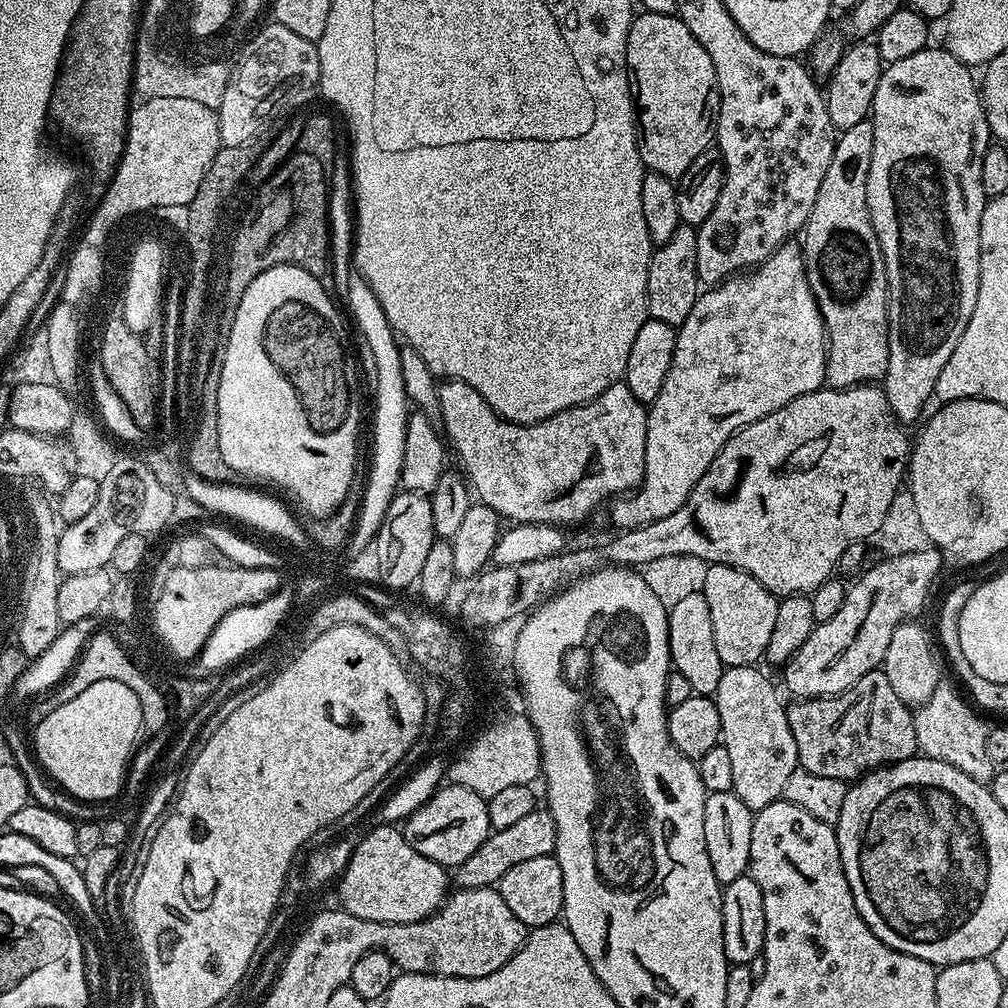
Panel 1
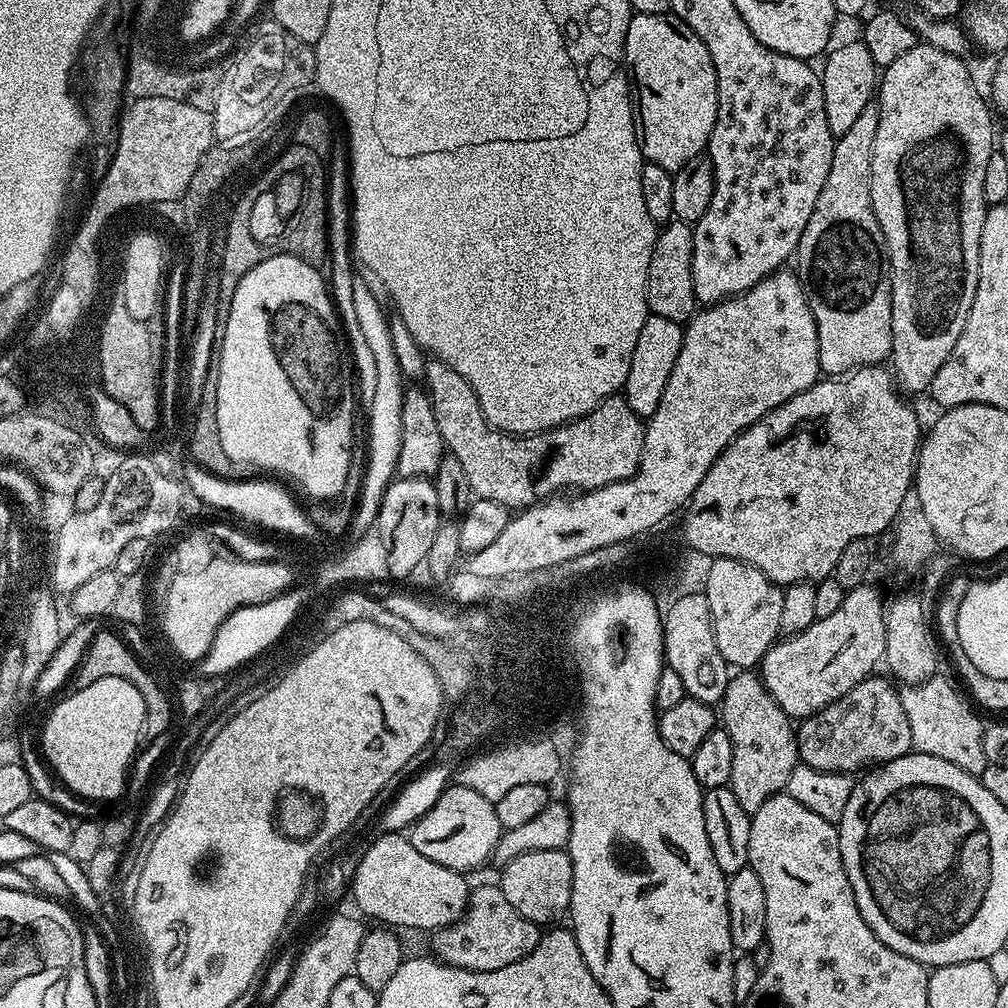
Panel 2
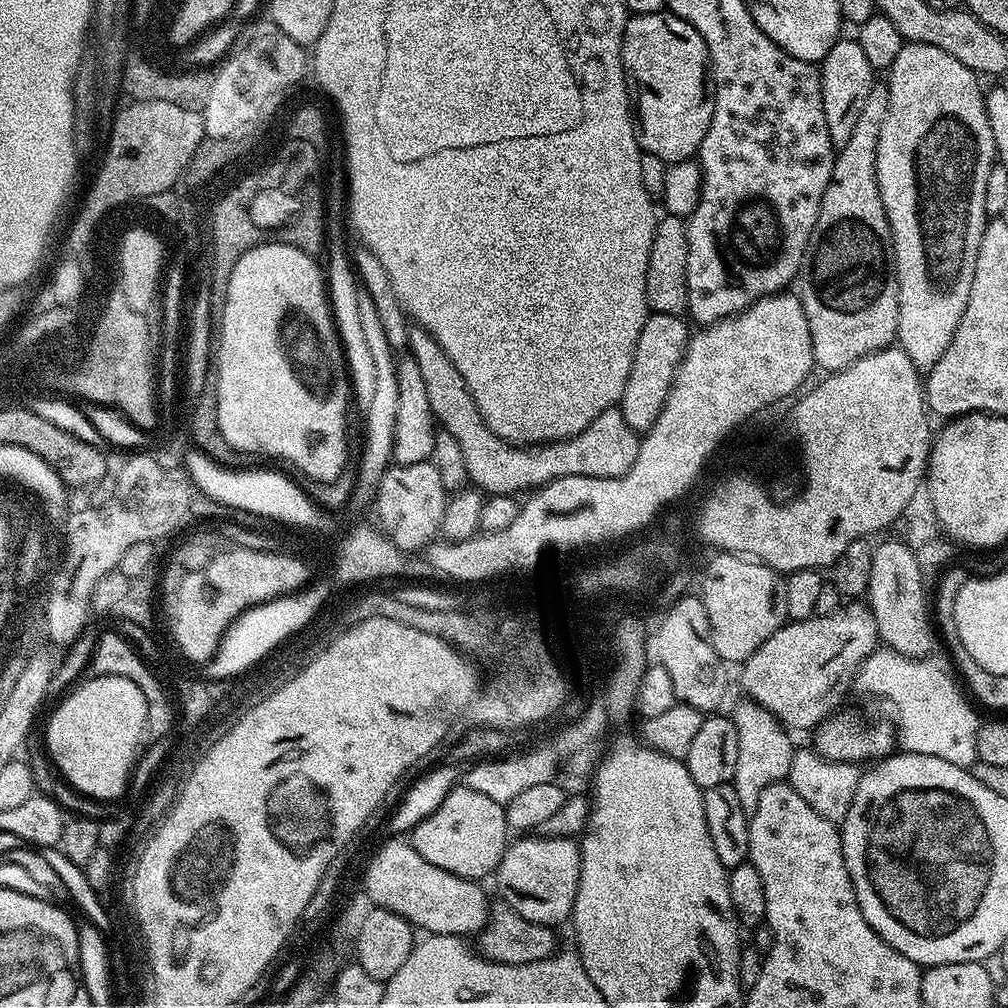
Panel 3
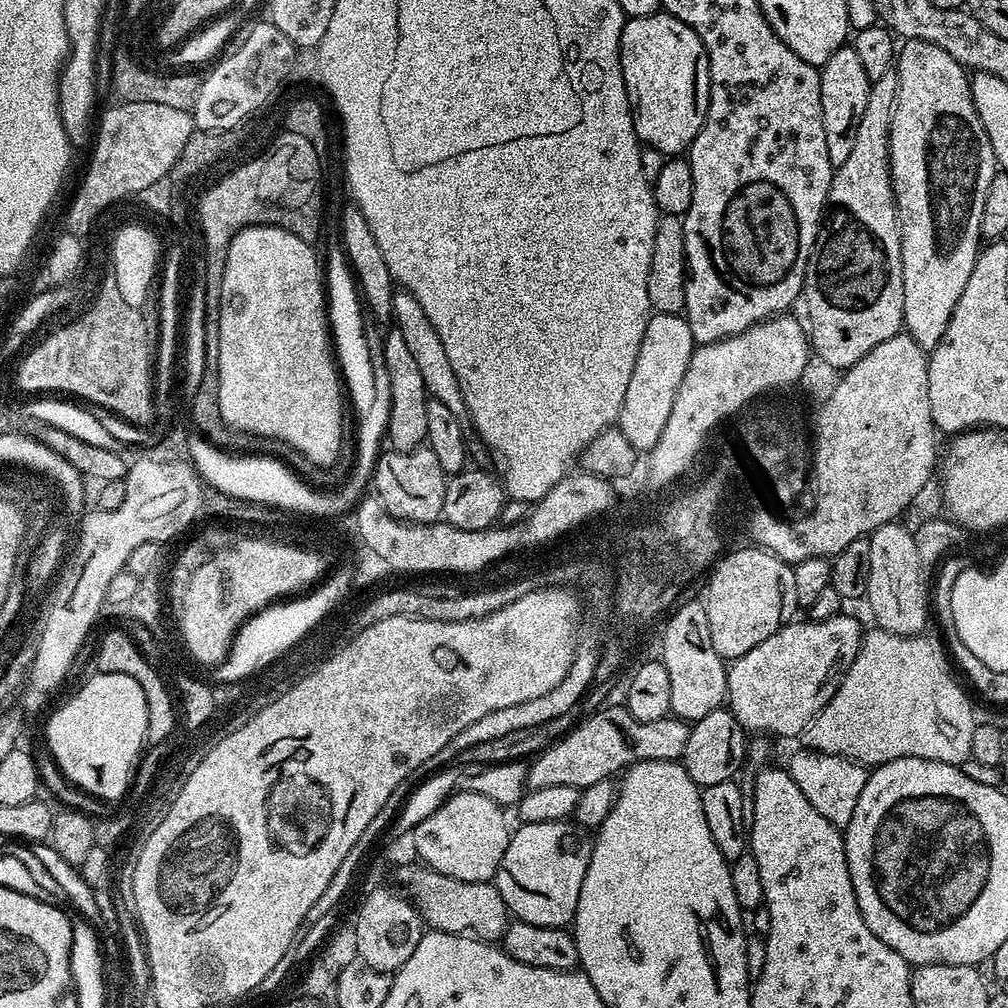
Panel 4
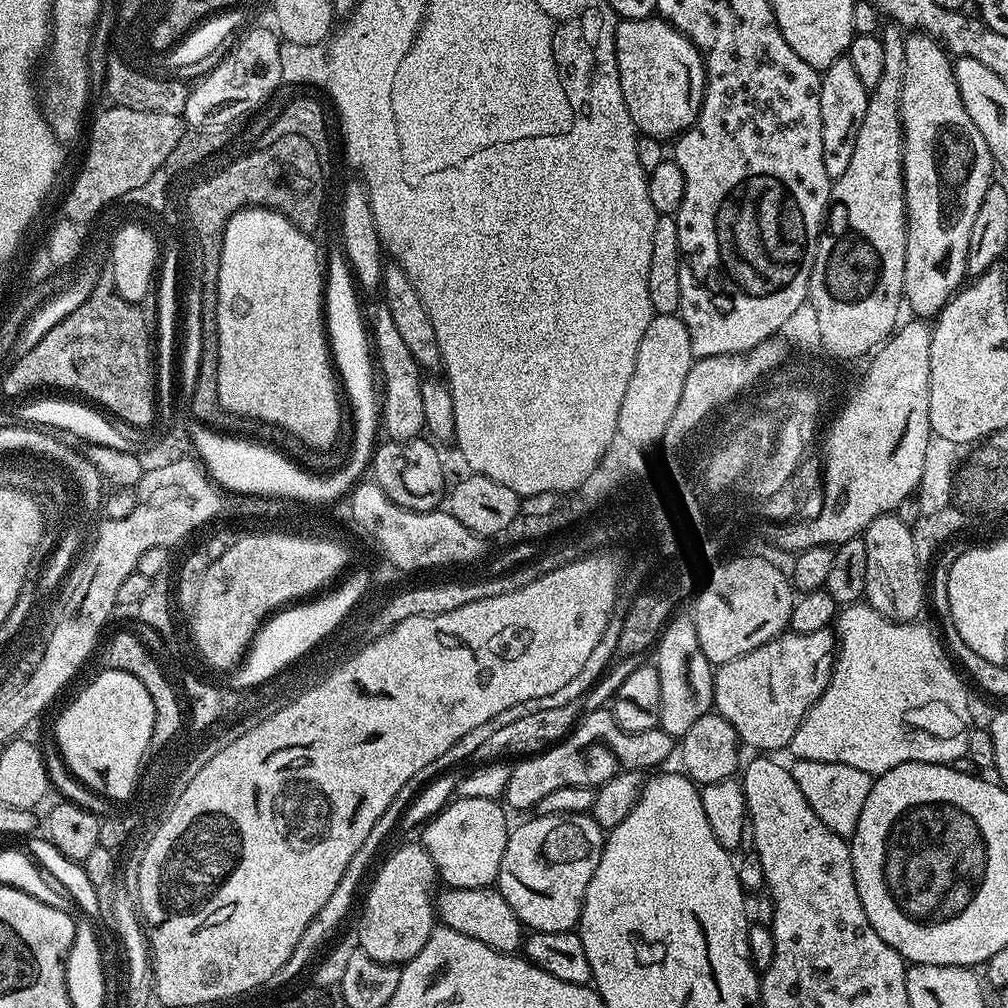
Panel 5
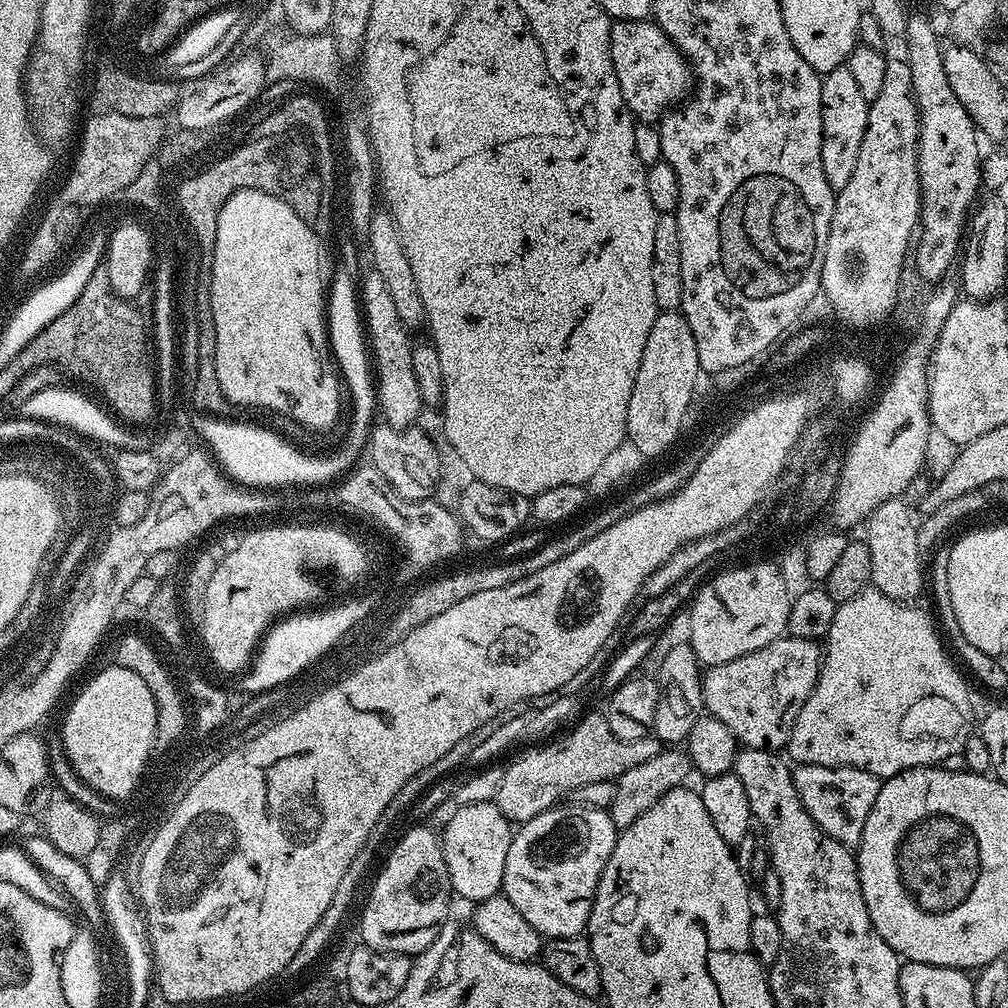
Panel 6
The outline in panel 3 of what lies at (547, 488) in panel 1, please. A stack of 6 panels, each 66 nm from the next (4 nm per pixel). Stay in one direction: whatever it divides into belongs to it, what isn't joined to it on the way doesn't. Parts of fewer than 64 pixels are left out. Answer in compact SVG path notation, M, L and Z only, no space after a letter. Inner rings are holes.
M409 327L406 352L407 355L414 358L414 362L418 362L418 371L422 373L426 385L426 398L430 401L430 410L436 415L437 425L443 431L454 434L454 439L462 449L462 458L466 461L469 481L485 494L516 496L521 494L520 492L527 493L529 490L543 488L545 484L563 476L593 476L599 480L615 480L617 476L625 476L638 458L641 437L629 426L626 418L615 407L598 414L598 418L594 418L594 422L590 422L590 426L586 426L586 430L582 430L577 436L571 436L569 440L554 440L546 444L531 446L509 444L506 440L500 440L486 426L486 422L466 386L466 378L462 378L462 374L458 374L454 362L450 362L450 358L442 350L442 346L438 346L438 342L425 328Z

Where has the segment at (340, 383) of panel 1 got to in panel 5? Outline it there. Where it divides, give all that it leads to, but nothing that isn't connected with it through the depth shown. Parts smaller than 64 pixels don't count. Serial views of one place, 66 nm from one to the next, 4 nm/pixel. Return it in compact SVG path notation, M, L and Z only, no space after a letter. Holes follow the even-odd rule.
M249 206L228 219L216 283L221 333L220 396L229 410L259 414L261 425L283 429L311 448L328 450L340 436L342 392L325 332L325 265L312 238L272 208Z

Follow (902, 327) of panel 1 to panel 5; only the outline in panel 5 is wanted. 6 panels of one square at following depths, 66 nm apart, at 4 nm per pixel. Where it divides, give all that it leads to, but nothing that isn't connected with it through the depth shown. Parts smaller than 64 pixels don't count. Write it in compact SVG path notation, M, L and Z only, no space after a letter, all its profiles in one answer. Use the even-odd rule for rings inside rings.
M915 30L909 31L905 35L904 45L906 46L906 74L904 75L902 98L900 99L900 121L904 127L904 210L908 217L908 237L906 238L903 299L906 301L907 307L909 304L916 311L913 313L917 317L935 318L948 305L948 301L960 291L968 276L966 254L970 250L970 226L974 226L974 217L978 214L978 206L982 206L982 198L986 198L986 190L989 184L993 183L994 161L986 146L986 138L982 138L978 126L974 126L970 114L966 114L966 106L962 106L962 94L958 94L958 82L954 78L954 70L952 69L953 61L944 45L925 32Z

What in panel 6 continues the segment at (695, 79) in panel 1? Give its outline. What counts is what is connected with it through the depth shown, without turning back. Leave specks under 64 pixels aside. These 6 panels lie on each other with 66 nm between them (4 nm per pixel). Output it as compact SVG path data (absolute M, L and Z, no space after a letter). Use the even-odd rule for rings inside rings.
M651 19L618 20L610 30L610 58L614 66L614 74L618 78L618 86L622 90L622 98L633 117L640 122L656 122L665 112L677 107L689 95L693 87L692 70L688 61L670 42L670 38Z

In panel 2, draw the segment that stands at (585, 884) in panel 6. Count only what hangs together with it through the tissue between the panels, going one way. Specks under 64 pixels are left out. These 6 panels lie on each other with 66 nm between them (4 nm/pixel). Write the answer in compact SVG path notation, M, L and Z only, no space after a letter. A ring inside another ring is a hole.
M534 850L530 854L518 854L518 858L503 865L501 872L504 873L498 877L498 883L502 894L506 894L506 902L510 902L510 906L514 906L522 918L530 918L535 924L548 926L556 922L551 920L567 913L572 893L572 863L567 851Z

